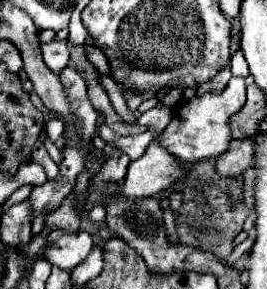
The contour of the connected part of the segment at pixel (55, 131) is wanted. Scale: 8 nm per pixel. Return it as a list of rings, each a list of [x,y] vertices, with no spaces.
[[[51,119],[45,126],[47,136],[53,143],[55,143],[61,137],[64,128],[64,123],[59,119]]]

